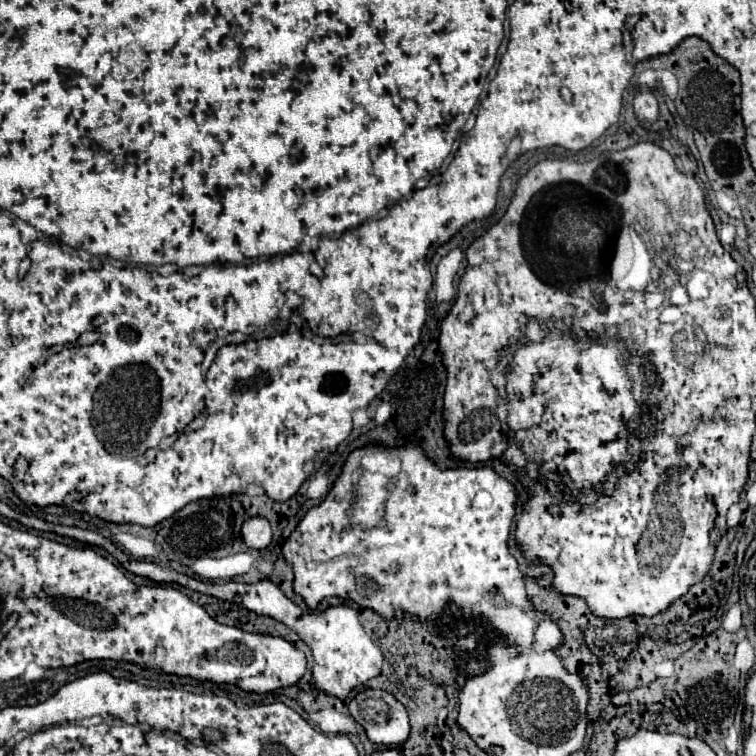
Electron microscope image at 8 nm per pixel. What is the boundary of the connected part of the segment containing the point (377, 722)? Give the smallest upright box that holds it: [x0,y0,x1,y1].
[349,688,409,746]

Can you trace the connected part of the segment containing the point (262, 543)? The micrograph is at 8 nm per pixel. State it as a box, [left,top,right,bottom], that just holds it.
[241,516,273,550]

